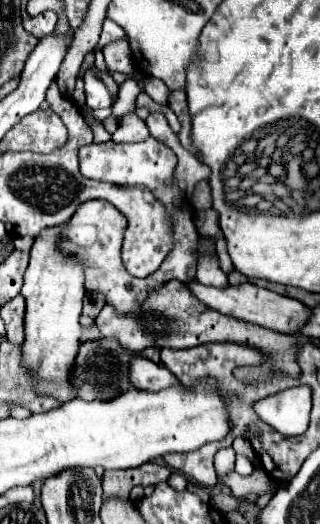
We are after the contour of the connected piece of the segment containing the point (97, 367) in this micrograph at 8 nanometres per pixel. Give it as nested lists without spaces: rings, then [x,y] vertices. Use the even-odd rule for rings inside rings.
[[[101,337],[97,341],[85,341],[79,345],[75,363],[71,367],[71,385],[77,391],[79,399],[85,401],[109,401],[119,397],[123,391],[131,389],[129,383],[129,365],[135,357],[145,357],[155,363],[159,363],[159,349],[145,349],[141,353],[125,349],[117,339],[113,337]]]

